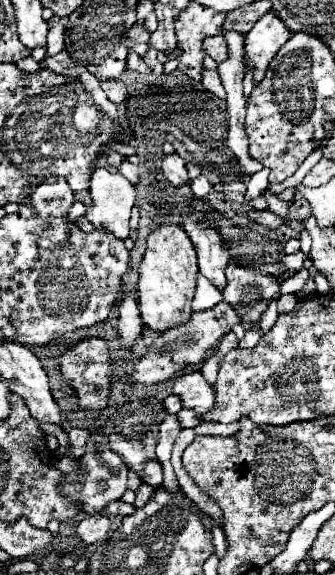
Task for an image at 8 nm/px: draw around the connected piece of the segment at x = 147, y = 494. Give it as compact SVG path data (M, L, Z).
M141 484L141 486L139 486L139 490L135 492L135 502L133 502L133 506L135 506L135 508L145 506L145 504L147 504L147 500L153 496L153 492L155 492L155 488L153 488L153 486Z

